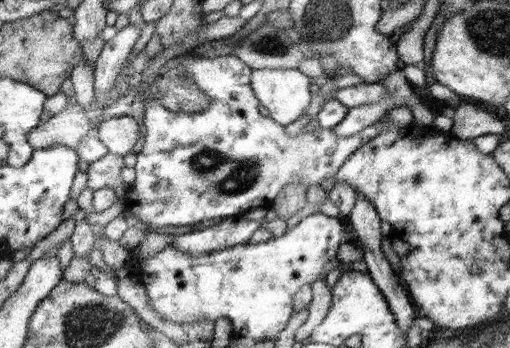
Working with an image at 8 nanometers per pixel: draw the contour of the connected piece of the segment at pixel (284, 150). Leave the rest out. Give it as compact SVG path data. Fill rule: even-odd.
M235 54L218 57L204 57L195 55L187 59L186 76L193 80L212 100L205 113L172 112L159 99L152 97L152 101L145 106L145 140L142 141L140 151L136 153L137 162L134 167L135 182L129 187L129 192L122 198L128 211L147 223L155 225L196 225L220 221L221 217L229 215L241 216L241 213L253 207L269 208L271 201L277 195L297 183L303 183L306 189L311 186L321 186L329 177L333 177L365 143L368 143L385 131L387 127L408 127L411 124L409 107L395 107L388 112L385 120L363 129L357 135L347 139L337 136L333 130L315 127L315 131L307 131L303 136L292 138L285 133L285 126L276 123L271 117L263 117L259 113L260 100L252 90L251 77L253 70L243 63Z

